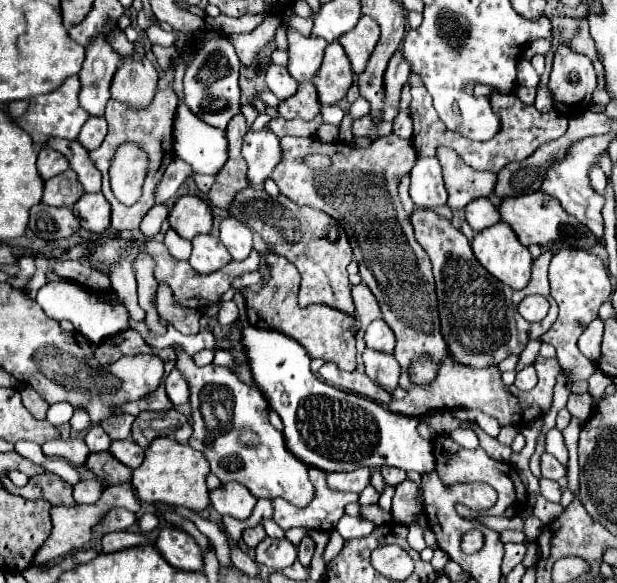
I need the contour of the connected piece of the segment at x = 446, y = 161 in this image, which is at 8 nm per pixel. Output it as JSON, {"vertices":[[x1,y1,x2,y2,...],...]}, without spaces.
{"vertices":[[439,147,437,159,443,167,445,187,449,191,447,205,451,209,463,209,469,201,489,197,493,193,497,175,465,167,465,163,461,163,461,157,449,147]]}

